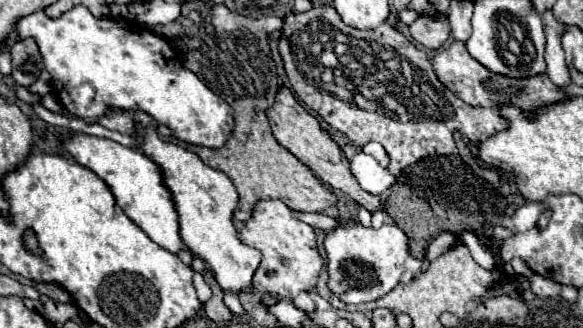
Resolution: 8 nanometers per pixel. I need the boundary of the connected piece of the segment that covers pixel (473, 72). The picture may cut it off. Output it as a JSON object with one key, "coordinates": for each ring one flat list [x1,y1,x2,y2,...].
{"coordinates":[[453,41,447,49,437,53,435,57,431,57,431,67,435,69,435,75,439,77,439,81,443,85,447,85,447,89,451,89,451,93,455,93,467,105,493,107,497,103,513,103,525,111,535,111,543,105,565,99,565,91,559,89,557,85,553,85,547,75,537,75,531,79,509,79,509,77,491,73,489,69,485,69,479,61,475,61,467,53,465,43,461,43,461,41]]}

